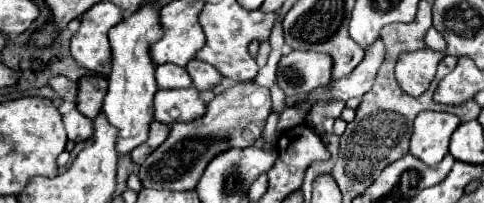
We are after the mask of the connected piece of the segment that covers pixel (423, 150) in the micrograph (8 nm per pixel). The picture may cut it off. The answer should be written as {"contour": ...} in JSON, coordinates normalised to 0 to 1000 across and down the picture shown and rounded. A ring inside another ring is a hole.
{"contour":[[[924,552],[862,562],[845,749],[882,818],[903,818],[928,749],[928,680],[948,601],[944,571]]]}

